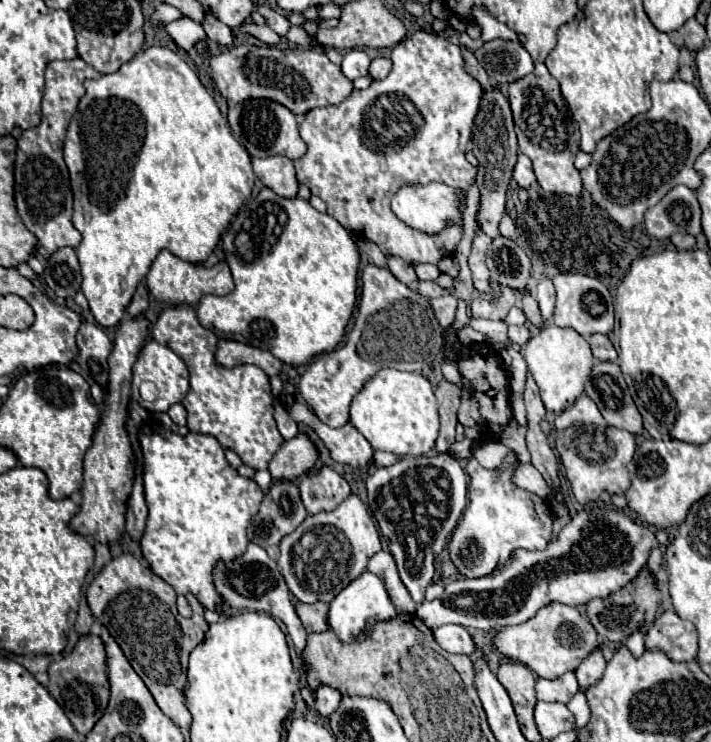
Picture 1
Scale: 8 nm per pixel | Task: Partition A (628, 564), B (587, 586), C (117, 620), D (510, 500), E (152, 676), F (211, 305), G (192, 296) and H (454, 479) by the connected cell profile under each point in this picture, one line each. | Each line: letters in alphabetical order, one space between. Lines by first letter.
A B
C E
D
F
G
H

